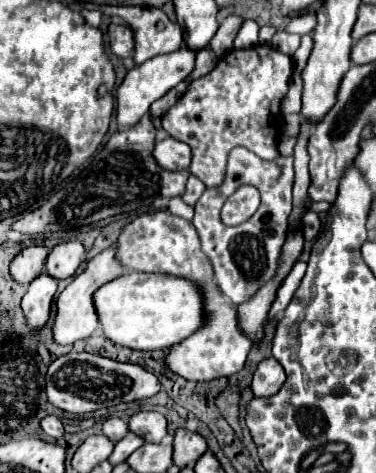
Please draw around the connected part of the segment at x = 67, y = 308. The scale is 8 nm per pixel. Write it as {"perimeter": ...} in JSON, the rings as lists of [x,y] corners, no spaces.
{"perimeter":[[[106,248],[104,252],[100,252],[98,256],[94,256],[86,270],[80,272],[66,288],[64,292],[58,296],[58,302],[56,302],[56,320],[54,320],[54,342],[56,344],[62,344],[62,346],[68,346],[68,344],[74,344],[78,340],[84,340],[88,336],[92,336],[92,332],[98,328],[98,318],[96,318],[96,310],[94,310],[94,302],[92,302],[92,294],[98,290],[100,284],[104,282],[110,282],[112,278],[118,278],[120,274],[124,272],[124,268],[116,262],[116,248]]]}

